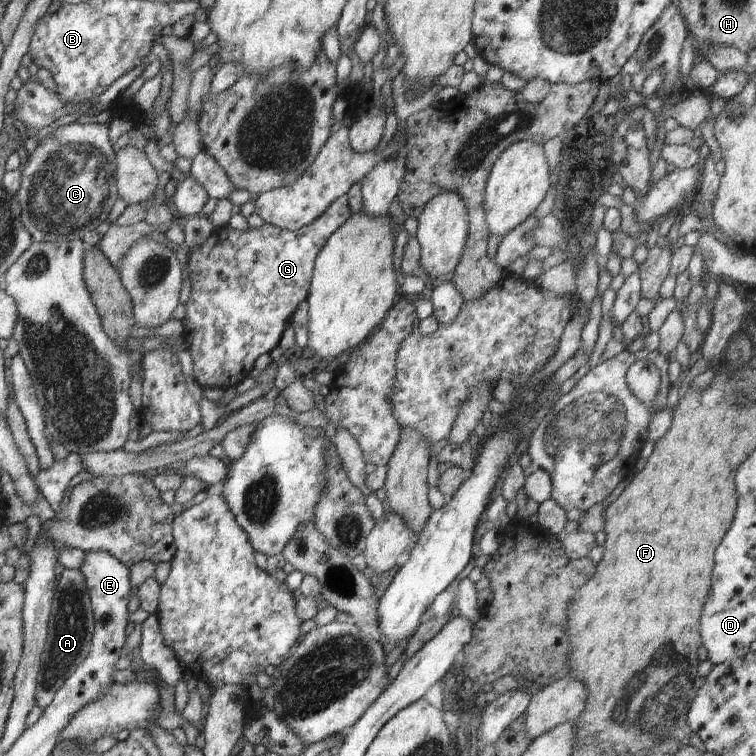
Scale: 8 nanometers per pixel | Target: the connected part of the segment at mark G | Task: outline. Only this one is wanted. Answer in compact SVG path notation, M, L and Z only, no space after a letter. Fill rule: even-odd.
M348 195L339 196L326 212L297 231L287 231L268 223L260 228L239 231L228 225L215 229L206 242L193 246L187 254L187 272L191 280L191 294L185 303L186 316L182 320L185 346L193 358L193 377L202 388L218 386L228 389L238 386L262 354L279 346L283 332L292 322L298 306L307 300L316 257L328 237L351 215Z

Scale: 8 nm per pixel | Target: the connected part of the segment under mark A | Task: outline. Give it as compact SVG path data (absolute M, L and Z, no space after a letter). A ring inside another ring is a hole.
M61 569L54 585L53 601L47 624L47 639L42 651L40 670L37 674L36 705L45 709L83 660L90 654L95 629L93 606L88 598L88 586L80 569Z

